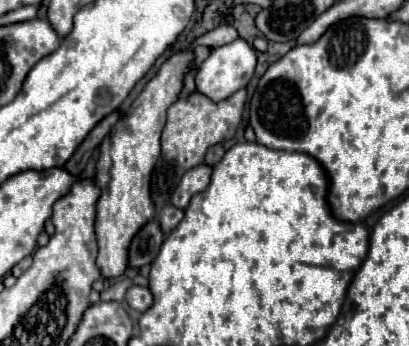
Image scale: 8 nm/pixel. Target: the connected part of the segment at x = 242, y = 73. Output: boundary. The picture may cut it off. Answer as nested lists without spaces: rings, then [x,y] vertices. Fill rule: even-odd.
[[[236,38],[234,42],[212,50],[196,74],[196,88],[210,100],[220,102],[244,88],[254,76],[254,70],[254,48],[244,38]]]

